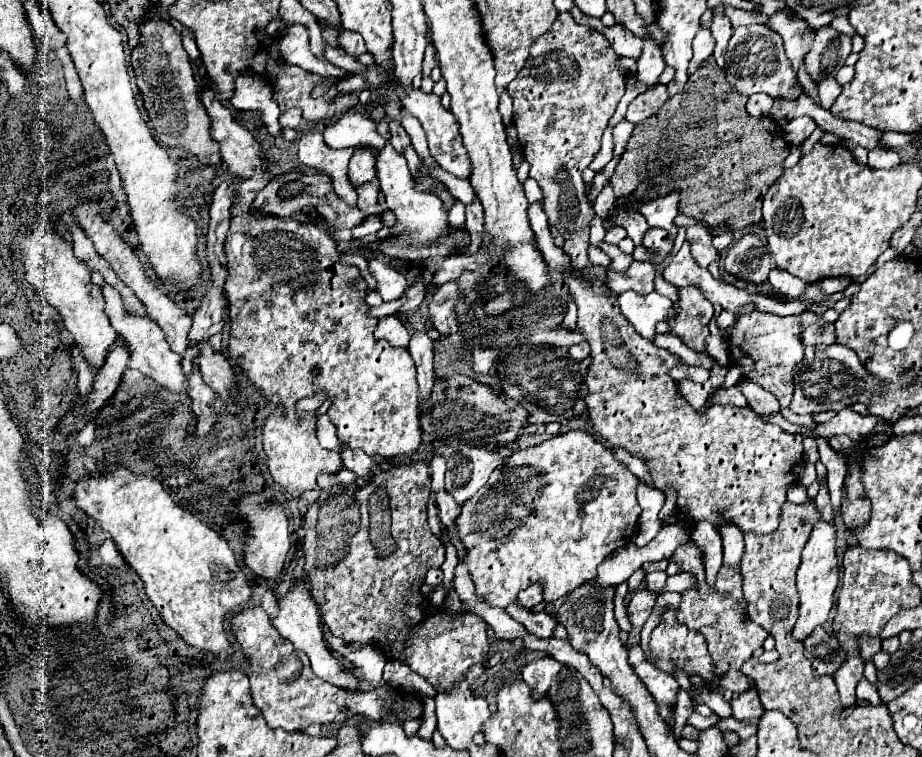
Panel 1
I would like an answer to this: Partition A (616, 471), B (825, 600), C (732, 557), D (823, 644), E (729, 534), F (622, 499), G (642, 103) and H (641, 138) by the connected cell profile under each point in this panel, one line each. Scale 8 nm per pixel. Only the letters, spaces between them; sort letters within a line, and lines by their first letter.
A F
B
C E
D
G
H

